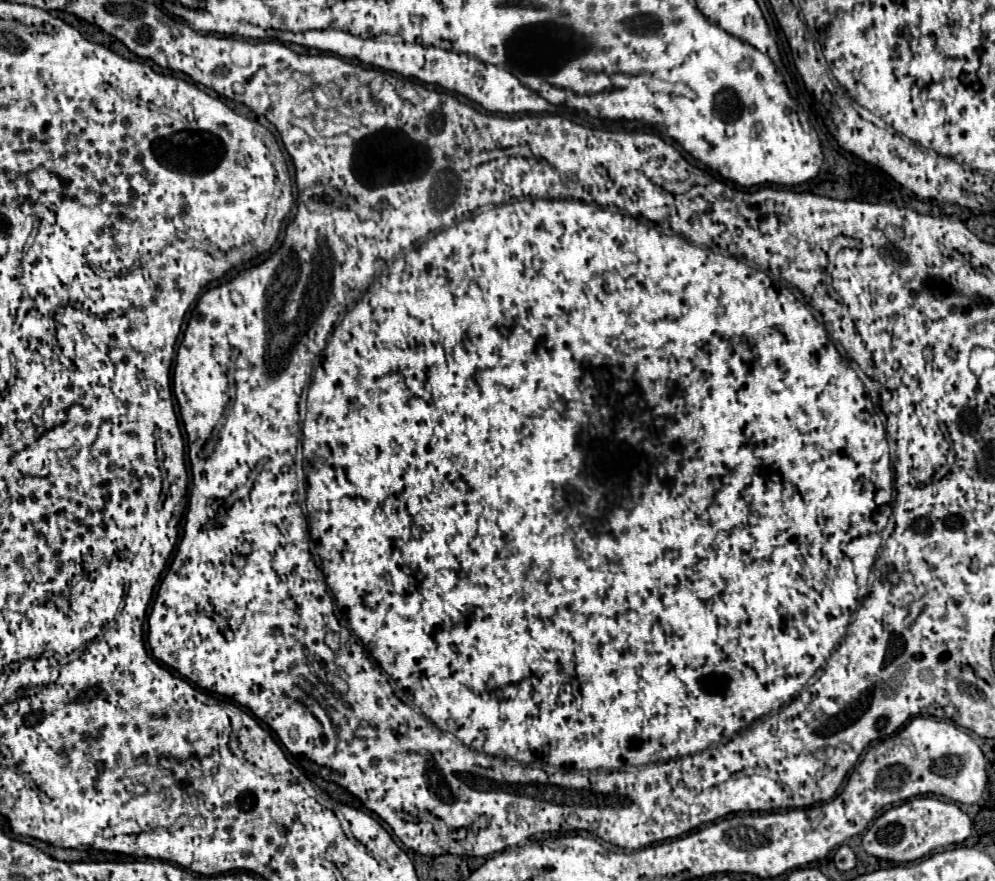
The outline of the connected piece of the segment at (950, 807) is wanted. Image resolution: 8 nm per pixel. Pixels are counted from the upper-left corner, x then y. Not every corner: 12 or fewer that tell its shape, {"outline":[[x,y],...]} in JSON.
{"outline":[[914,797],[866,831],[866,853],[916,861],[962,843],[972,820],[954,803]]}

